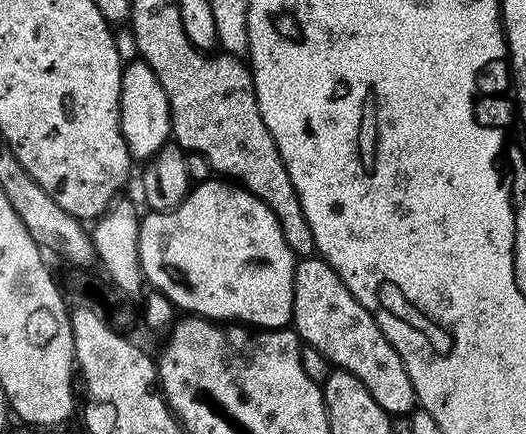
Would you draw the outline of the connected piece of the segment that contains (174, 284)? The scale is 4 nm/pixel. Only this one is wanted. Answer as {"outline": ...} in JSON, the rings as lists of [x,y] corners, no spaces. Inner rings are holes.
{"outline":[[[228,180],[197,181],[189,189],[187,196],[173,210],[158,210],[148,212],[140,218],[140,235],[138,236],[138,260],[140,261],[140,272],[143,281],[149,287],[169,298],[177,311],[188,316],[198,318],[210,318],[221,324],[247,324],[252,328],[263,328],[265,330],[279,330],[287,327],[292,322],[292,301],[294,300],[294,272],[296,271],[297,259],[283,235],[283,227],[276,213],[273,212],[262,199],[256,198],[248,190],[239,184],[233,184]]]}

